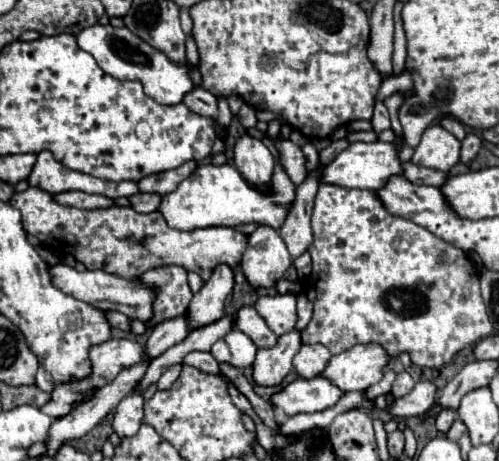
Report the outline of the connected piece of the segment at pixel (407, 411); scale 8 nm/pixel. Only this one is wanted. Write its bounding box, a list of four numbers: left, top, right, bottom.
[386,381,436,419]

